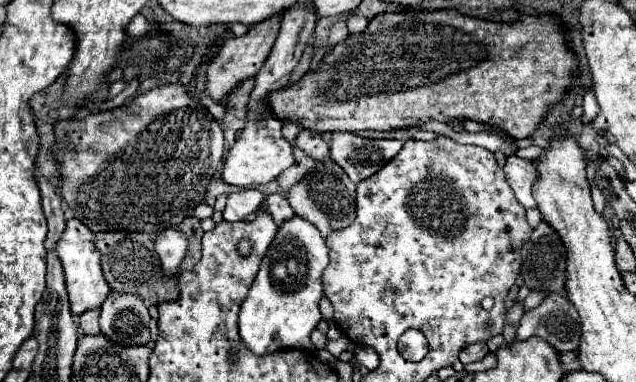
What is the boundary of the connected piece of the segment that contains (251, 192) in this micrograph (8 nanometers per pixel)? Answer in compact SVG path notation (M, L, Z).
M242 189L238 193L228 195L228 203L224 209L226 221L242 221L246 215L256 211L256 207L262 203L264 195L258 189Z

